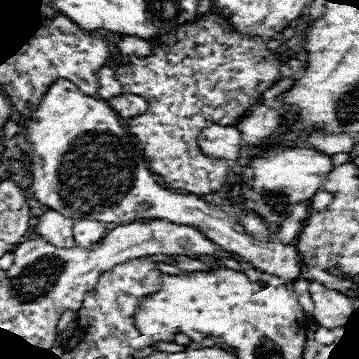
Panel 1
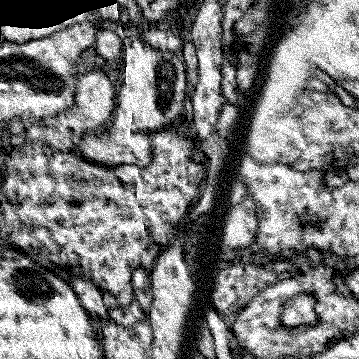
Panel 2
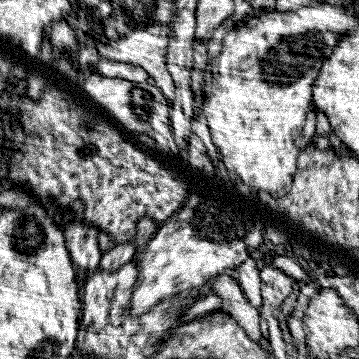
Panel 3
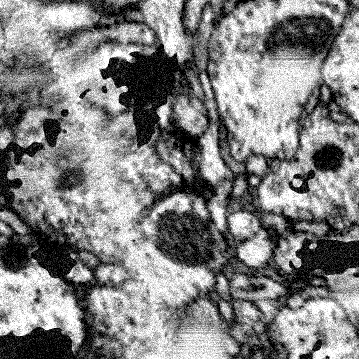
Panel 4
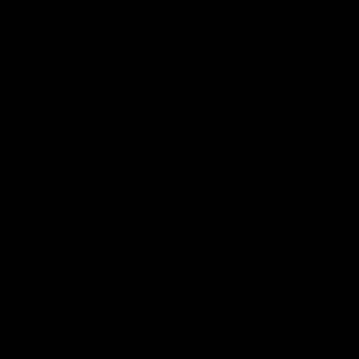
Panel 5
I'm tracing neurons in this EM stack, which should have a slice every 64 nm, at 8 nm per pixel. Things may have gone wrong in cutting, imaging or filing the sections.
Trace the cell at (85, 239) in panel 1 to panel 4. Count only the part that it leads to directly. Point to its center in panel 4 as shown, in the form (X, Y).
(242, 225)

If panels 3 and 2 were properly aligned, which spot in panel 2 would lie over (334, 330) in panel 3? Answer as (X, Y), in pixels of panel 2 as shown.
(313, 317)

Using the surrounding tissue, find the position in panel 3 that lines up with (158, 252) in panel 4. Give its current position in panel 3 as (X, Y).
(197, 230)

